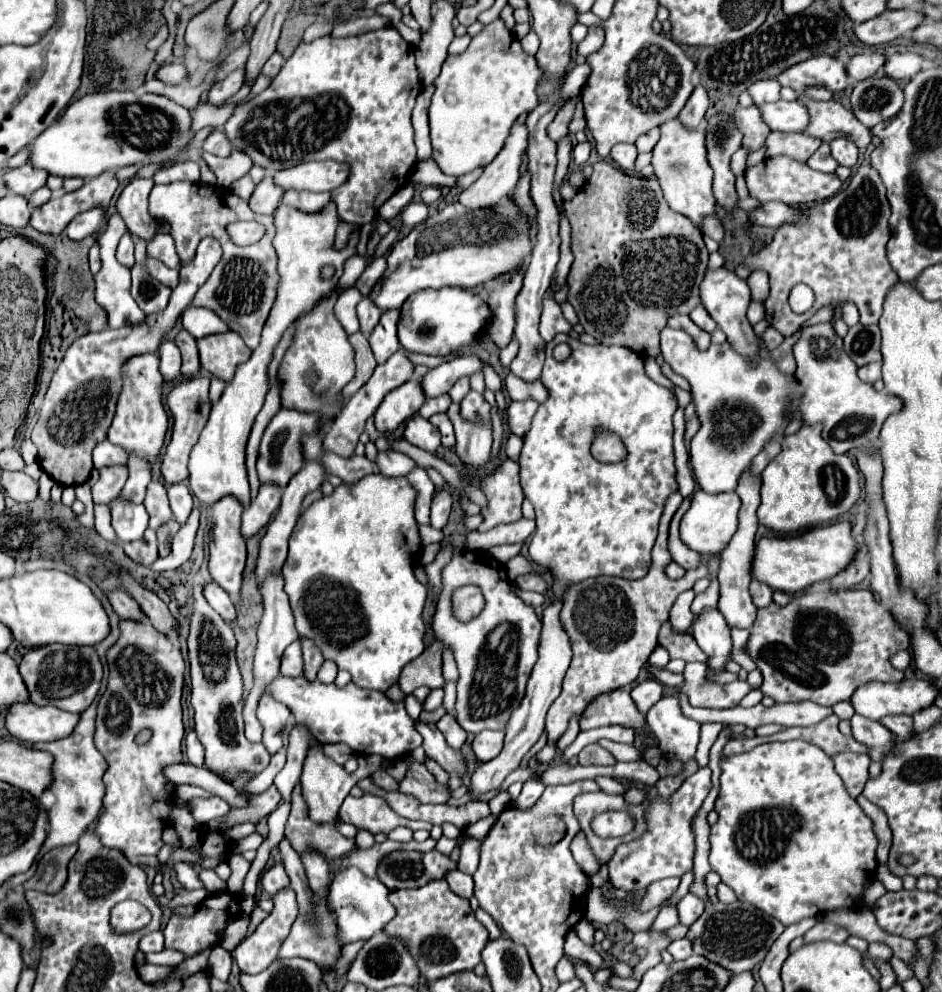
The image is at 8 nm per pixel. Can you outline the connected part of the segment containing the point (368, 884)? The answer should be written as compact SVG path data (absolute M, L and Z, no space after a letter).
M350 867L342 871L340 875L334 875L334 881L330 885L328 903L332 905L336 913L336 923L340 927L340 941L352 943L360 939L370 939L374 933L382 931L388 921L396 915L392 903L388 901L388 889L378 881L366 877L362 871L356 871L356 867Z

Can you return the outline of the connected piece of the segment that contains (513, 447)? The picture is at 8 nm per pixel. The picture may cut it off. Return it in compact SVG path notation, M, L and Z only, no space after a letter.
M508 435L508 439L504 441L504 453L506 453L512 461L518 461L520 449L522 449L522 439L516 437L516 435Z

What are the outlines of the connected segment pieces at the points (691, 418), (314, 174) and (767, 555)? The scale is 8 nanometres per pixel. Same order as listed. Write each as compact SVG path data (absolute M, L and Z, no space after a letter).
M692 403L686 407L686 433L684 433L684 441L690 441L694 435L696 435L696 431L700 429L700 421L696 419L696 413L694 413L694 407L692 407Z
M320 161L320 163L300 163L296 167L276 171L274 183L282 189L294 191L332 191L340 187L348 177L348 165L336 161Z
M848 521L814 527L800 535L766 535L756 543L756 555L750 565L752 579L766 583L774 591L784 593L800 593L810 585L834 577L842 571L852 555L856 553L856 539L852 535L852 527Z

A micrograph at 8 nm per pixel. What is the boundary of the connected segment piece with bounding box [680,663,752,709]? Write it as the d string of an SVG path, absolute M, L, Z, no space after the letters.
M688 663L684 671L682 693L688 695L690 705L712 707L712 709L730 709L740 703L744 695L752 691L748 681L732 681L728 685L704 683L704 663Z

